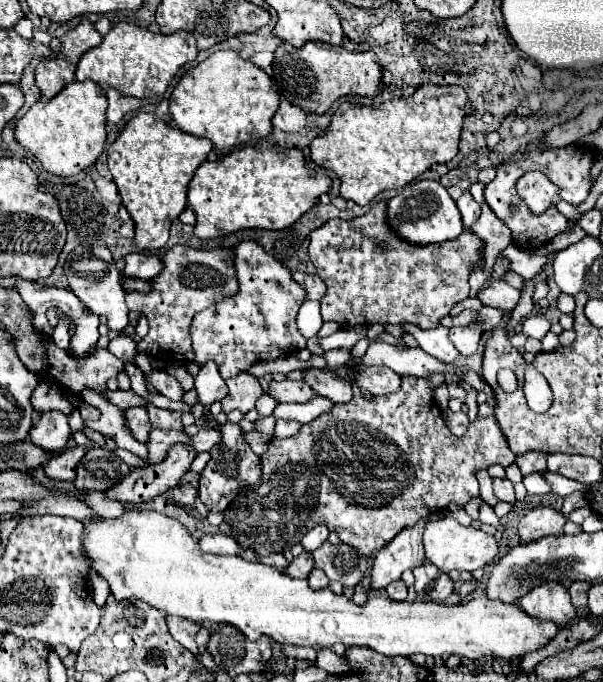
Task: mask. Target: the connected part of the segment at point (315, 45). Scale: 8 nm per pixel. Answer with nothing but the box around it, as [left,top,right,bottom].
[273,42,381,114]

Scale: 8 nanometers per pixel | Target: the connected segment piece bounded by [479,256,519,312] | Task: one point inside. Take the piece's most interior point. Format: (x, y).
(499, 295)

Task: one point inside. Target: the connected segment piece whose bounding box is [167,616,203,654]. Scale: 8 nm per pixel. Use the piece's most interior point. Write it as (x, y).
(183, 631)

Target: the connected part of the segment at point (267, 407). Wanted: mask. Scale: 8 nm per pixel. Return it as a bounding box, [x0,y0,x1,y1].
[257,394,275,416]

